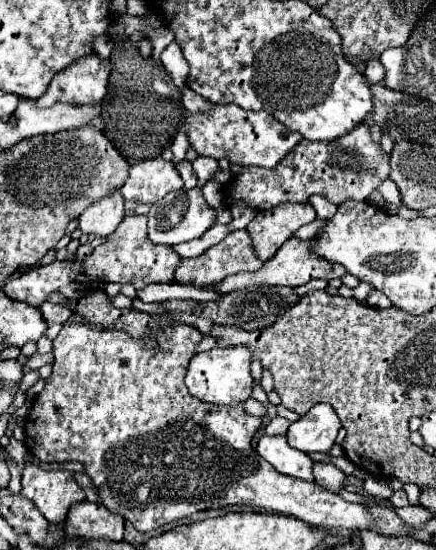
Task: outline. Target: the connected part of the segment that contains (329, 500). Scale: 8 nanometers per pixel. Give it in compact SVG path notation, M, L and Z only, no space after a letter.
M66 323L54 339L56 361L52 375L24 419L24 445L46 463L82 463L98 489L100 505L130 521L138 531L152 531L192 513L226 505L250 505L290 515L316 527L370 529L374 519L364 505L348 503L316 483L276 473L252 449L252 437L262 419L248 415L242 403L232 407L212 405L188 393L184 377L200 339L202 333L196 327L176 325L176 329L168 329L168 349L164 349L162 333L152 341L136 341L124 331L96 331L88 323Z

